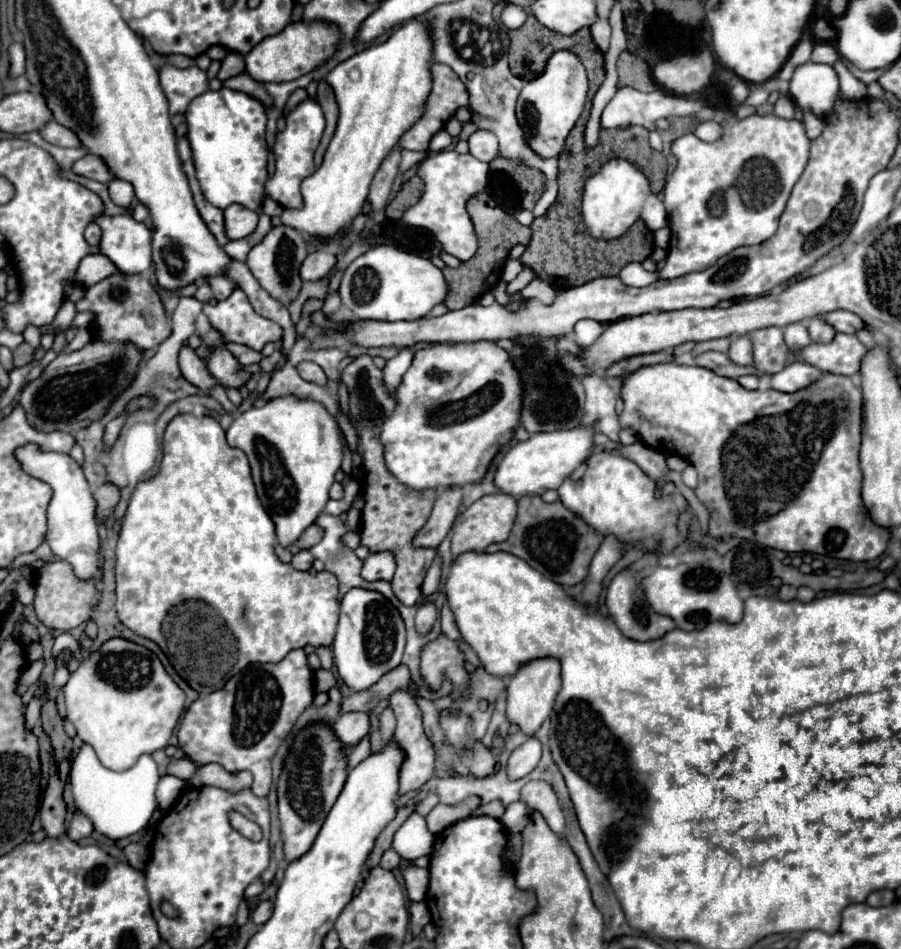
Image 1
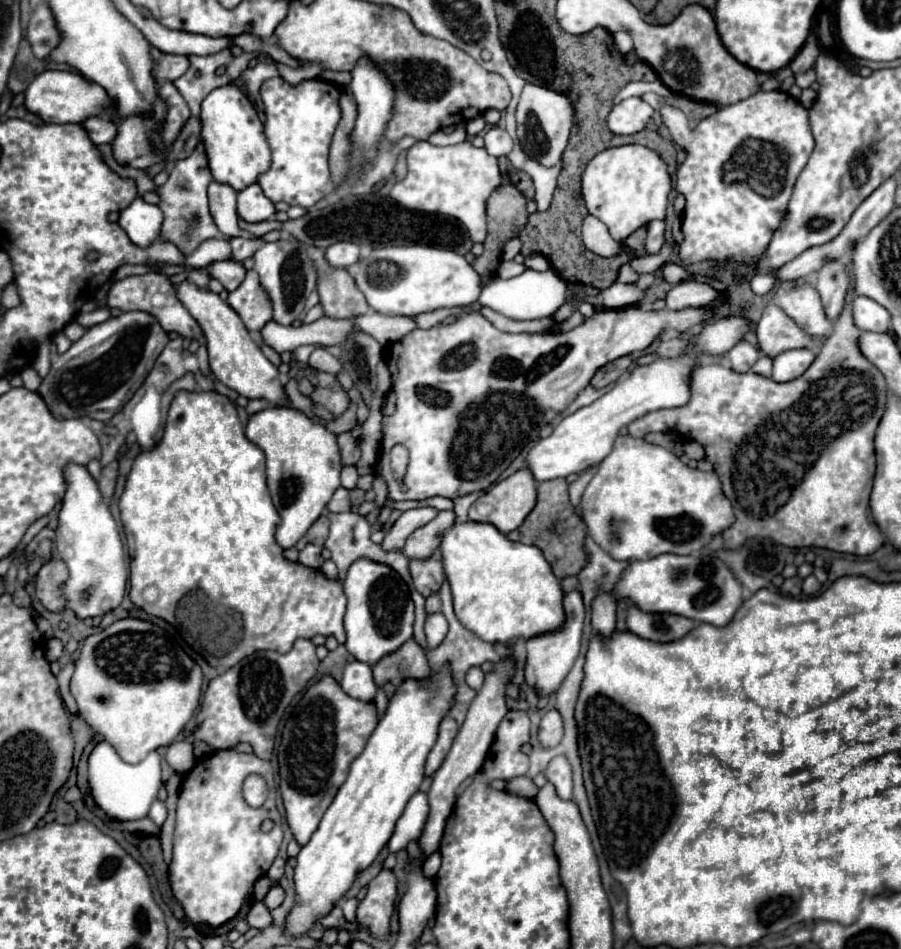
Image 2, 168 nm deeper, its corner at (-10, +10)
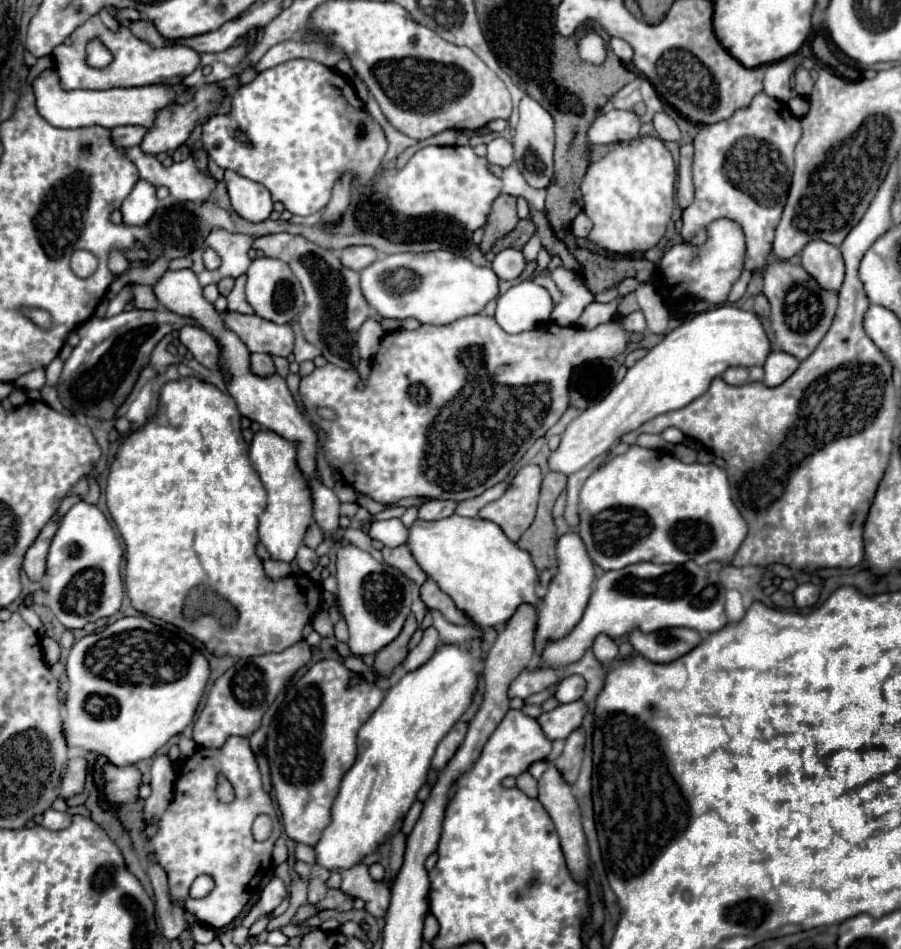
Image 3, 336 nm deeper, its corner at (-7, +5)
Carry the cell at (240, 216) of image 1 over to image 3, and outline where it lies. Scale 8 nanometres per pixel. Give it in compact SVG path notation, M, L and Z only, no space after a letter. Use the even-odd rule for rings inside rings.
M229 169L225 171L225 183L229 189L231 205L239 217L243 217L249 223L261 223L269 219L273 211L273 201L263 185L245 179Z

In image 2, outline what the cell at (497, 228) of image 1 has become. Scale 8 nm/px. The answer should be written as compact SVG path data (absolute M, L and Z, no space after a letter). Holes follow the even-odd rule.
M514 184L500 186L488 198L486 212L488 212L488 240L484 242L484 254L478 256L472 266L476 268L478 274L490 278L500 264L502 246L510 238L518 236L518 232L528 222L526 198L518 192Z

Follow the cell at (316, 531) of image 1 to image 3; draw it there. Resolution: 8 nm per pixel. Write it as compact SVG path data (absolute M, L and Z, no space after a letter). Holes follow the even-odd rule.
M313 523L313 525L307 529L307 535L305 535L305 545L307 545L307 547L311 547L311 549L315 549L315 547L323 541L323 537L325 537L325 533L321 531L321 527L319 527L317 523Z

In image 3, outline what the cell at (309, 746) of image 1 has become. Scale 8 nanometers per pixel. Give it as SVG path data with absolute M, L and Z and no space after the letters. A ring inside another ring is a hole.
M323 659L293 683L283 709L271 721L267 733L267 759L275 797L283 815L285 833L305 845L315 845L331 821L329 811L345 769L351 769L357 755L357 733L383 701L377 685L361 681L349 687L351 671L335 659Z

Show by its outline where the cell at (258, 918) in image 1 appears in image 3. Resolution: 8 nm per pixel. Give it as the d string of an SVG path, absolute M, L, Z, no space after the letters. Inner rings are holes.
M273 877L273 879L267 883L267 887L261 891L259 903L261 903L261 907L263 907L265 913L271 913L271 911L285 899L285 895L287 895L287 889L285 889L283 881L281 881L279 877Z

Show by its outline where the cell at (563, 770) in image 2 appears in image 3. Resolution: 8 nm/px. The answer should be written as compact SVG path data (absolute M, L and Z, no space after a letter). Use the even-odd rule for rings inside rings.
M575 729L567 737L563 753L555 759L555 769L561 773L561 779L565 783L569 783L569 785L573 785L577 781L581 759L583 759L583 743L585 743L583 731L581 729Z

